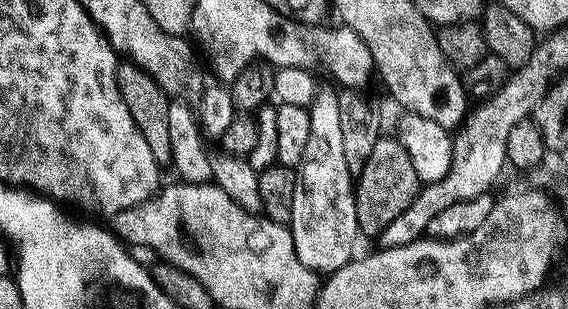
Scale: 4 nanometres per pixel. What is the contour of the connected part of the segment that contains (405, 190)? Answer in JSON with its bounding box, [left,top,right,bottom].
[355,137,423,237]

